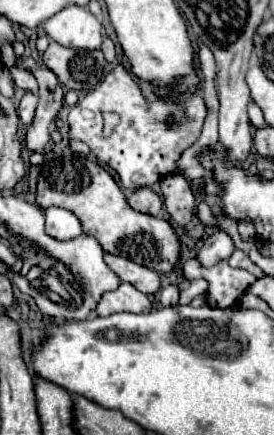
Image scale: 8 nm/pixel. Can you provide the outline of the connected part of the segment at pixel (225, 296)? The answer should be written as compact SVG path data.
M189 259L181 265L183 277L189 281L195 279L205 279L209 283L207 289L207 305L209 307L219 307L219 309L229 309L233 305L239 305L241 295L257 281L255 275L251 275L245 269L235 269L227 261L217 263L215 267L207 269L201 267L197 259Z

